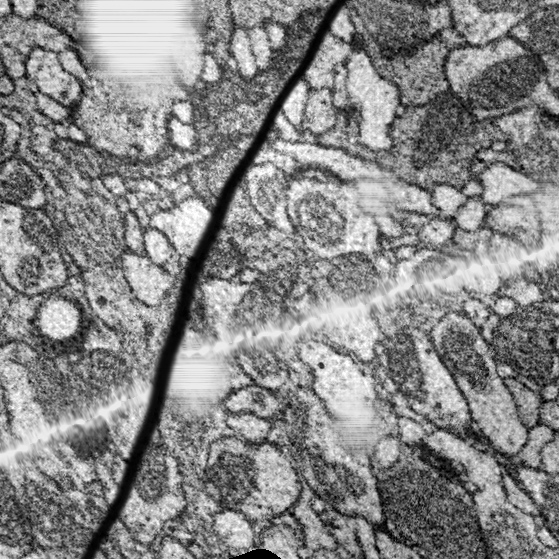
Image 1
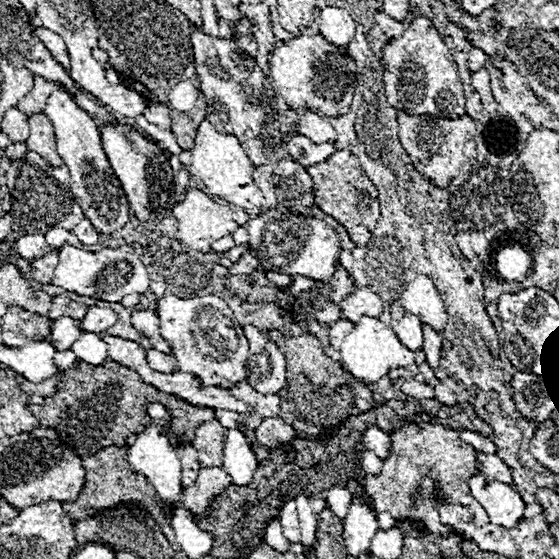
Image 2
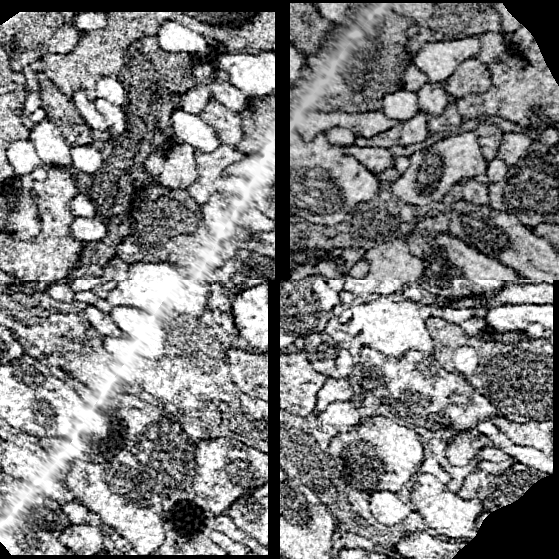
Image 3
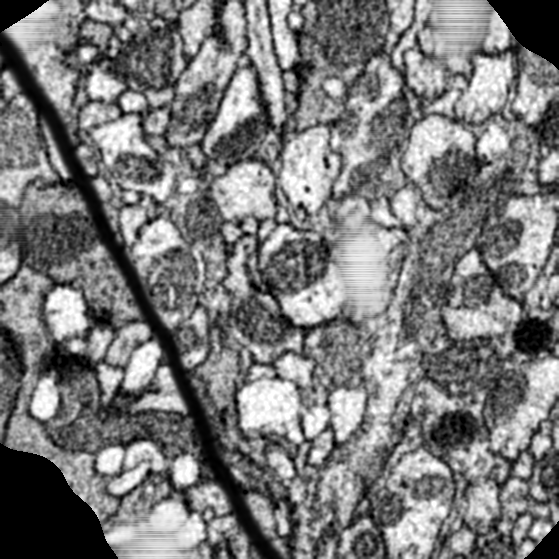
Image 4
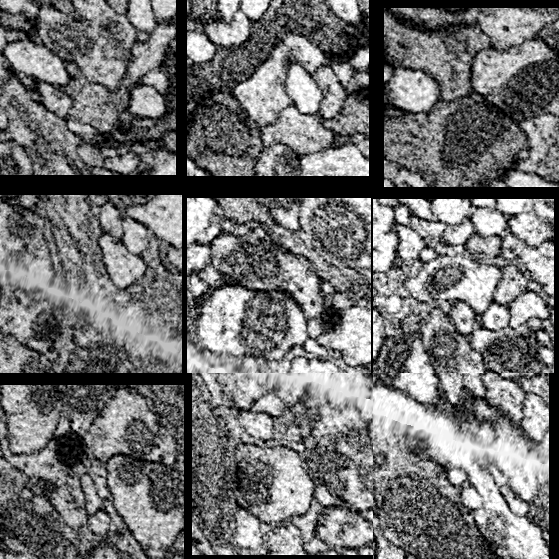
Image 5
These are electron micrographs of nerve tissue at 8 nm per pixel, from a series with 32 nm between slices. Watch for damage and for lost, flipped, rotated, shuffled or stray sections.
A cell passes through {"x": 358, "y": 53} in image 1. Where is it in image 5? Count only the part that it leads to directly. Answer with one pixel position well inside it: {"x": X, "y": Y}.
{"x": 411, "y": 91}

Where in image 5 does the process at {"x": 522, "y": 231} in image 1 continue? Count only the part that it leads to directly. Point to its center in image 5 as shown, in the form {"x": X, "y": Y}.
{"x": 532, "y": 230}

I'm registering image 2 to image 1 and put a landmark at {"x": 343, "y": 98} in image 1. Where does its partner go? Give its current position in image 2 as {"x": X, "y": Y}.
{"x": 187, "y": 453}

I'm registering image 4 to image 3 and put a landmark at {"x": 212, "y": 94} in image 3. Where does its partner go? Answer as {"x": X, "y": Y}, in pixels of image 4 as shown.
{"x": 99, "y": 357}

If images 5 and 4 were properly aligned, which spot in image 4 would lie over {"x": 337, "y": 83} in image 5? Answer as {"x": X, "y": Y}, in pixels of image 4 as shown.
{"x": 112, "y": 346}

